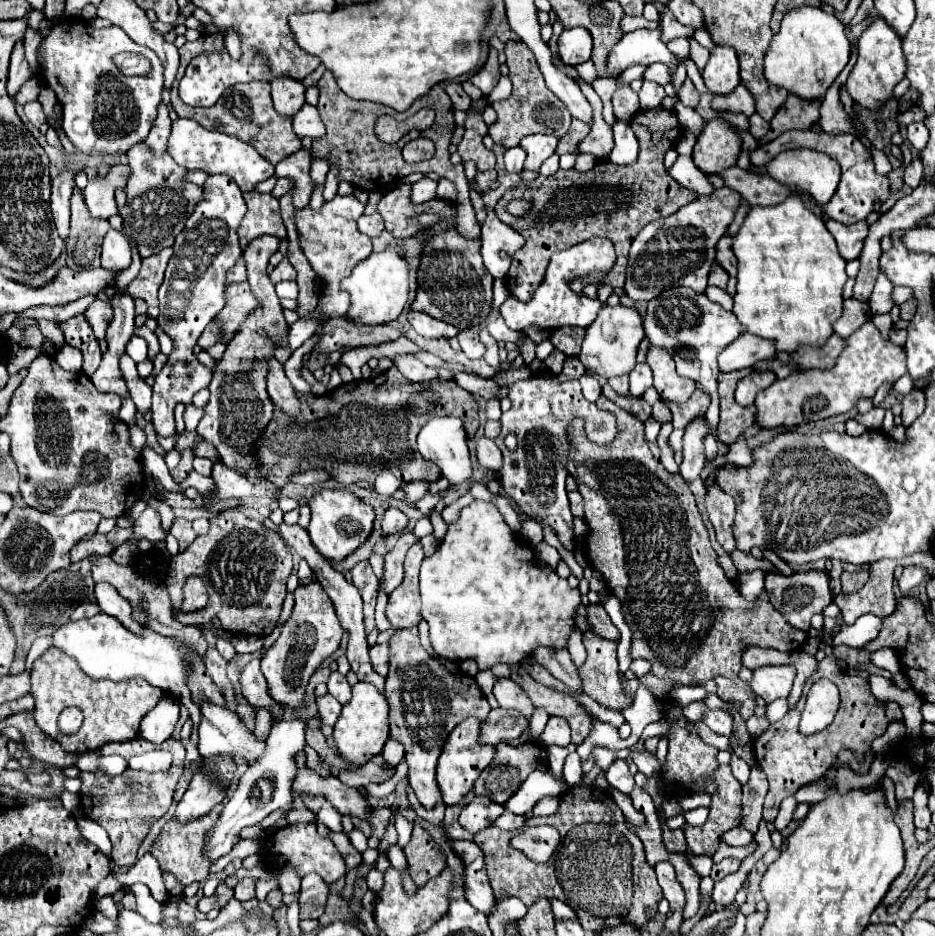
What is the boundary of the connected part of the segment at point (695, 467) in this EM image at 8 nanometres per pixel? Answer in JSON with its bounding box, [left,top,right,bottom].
[679,418,707,482]

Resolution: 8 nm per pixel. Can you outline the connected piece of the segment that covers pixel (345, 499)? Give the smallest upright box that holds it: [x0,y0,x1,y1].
[307,490,373,560]

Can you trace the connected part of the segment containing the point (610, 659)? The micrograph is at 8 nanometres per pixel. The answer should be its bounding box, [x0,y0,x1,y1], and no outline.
[579,632,631,710]

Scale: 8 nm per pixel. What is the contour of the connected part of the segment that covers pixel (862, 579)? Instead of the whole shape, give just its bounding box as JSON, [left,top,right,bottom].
[841,568,869,594]

